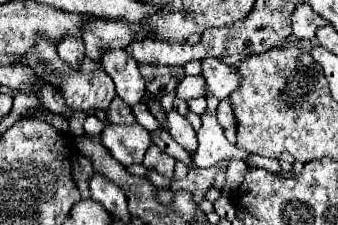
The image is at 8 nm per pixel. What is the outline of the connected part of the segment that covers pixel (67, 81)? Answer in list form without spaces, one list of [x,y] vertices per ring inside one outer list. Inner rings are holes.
[[[41,38],[41,42],[37,42],[37,46],[33,46],[33,50],[29,52],[27,64],[33,66],[33,70],[37,70],[39,78],[43,78],[47,84],[57,86],[61,90],[61,96],[65,98],[65,102],[71,110],[85,112],[89,108],[95,108],[95,110],[107,114],[109,104],[115,98],[115,86],[113,86],[113,80],[109,78],[109,74],[105,74],[101,62],[95,62],[89,56],[85,56],[79,70],[69,70],[69,66],[65,66],[65,62],[61,62],[61,58],[57,54],[57,46],[53,46],[53,42],[49,42],[49,38]]]

